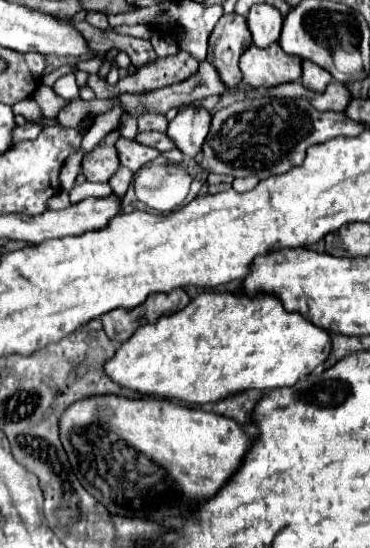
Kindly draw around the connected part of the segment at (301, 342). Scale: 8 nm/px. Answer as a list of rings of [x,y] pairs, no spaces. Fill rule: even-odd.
[[[199,294],[179,314],[159,318],[155,324],[143,324],[135,334],[123,342],[113,358],[103,366],[105,374],[119,386],[139,394],[175,398],[189,404],[219,402],[243,390],[273,390],[293,386],[303,374],[311,374],[327,360],[331,352],[331,338],[325,330],[311,326],[303,316],[285,312],[281,302],[273,296],[247,298],[245,294]]]

